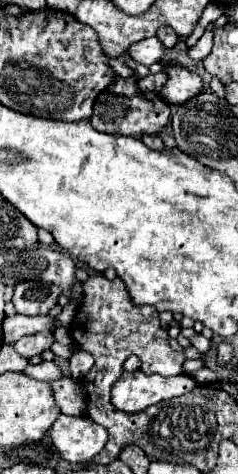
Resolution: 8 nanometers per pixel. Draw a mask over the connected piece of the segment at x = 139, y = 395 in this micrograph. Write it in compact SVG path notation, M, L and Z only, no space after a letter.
M141 370L125 372L113 384L113 406L117 410L125 410L129 414L141 412L151 404L171 400L195 390L197 382L189 374L179 376L147 376Z

